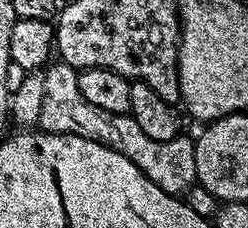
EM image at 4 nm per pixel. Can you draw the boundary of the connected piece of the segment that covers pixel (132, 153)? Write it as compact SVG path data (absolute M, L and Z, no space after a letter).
M54 61L45 68L44 77L44 105L40 109L37 126L43 131L51 131L54 135L75 135L84 137L88 141L96 141L105 147L116 149L136 169L140 169L164 193L185 196L188 188L195 186L198 174L196 173L195 140L189 139L186 133L180 133L172 141L152 141L140 125L129 115L104 113L104 109L96 109L96 105L88 105L80 93L78 72L68 64Z

